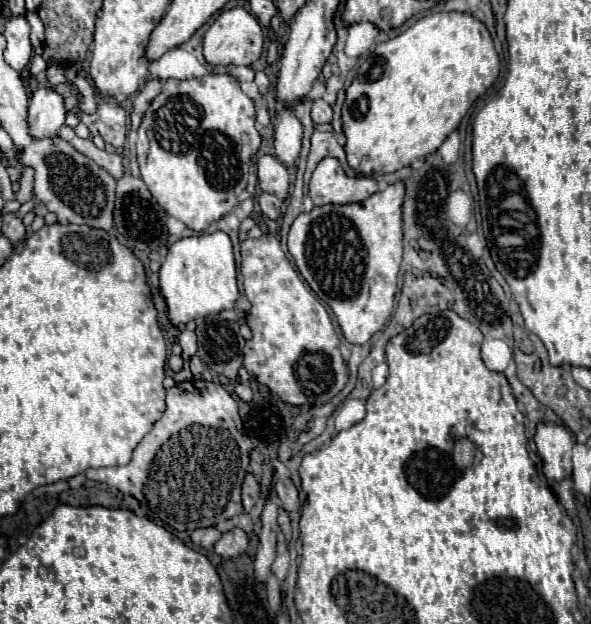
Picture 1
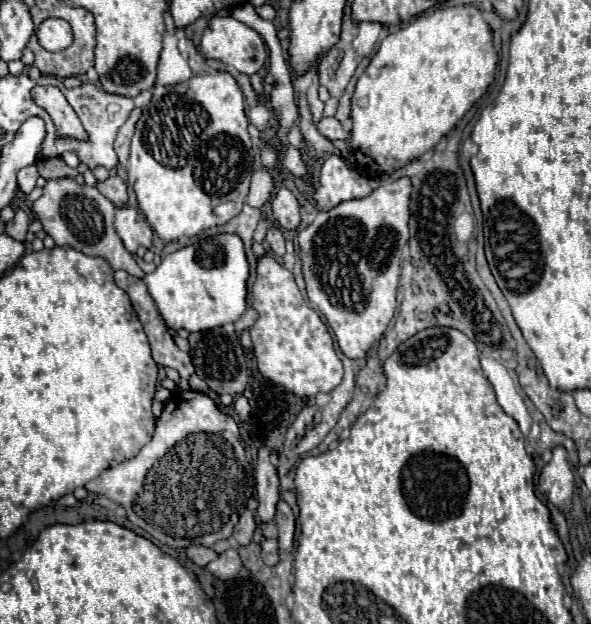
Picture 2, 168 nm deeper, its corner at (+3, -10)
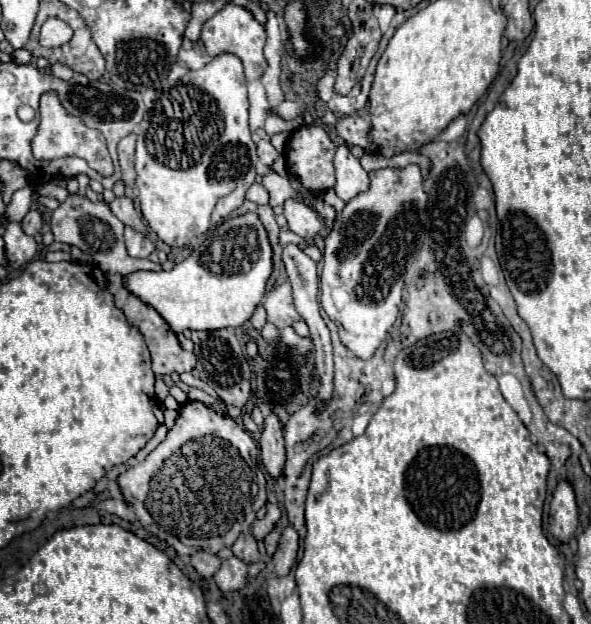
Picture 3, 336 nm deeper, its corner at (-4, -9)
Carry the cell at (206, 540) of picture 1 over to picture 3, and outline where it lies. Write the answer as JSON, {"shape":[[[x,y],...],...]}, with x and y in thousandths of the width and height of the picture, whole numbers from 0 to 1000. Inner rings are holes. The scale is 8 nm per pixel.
{"shape":[[[333,883],[323,889],[323,905],[333,912],[337,921],[343,921],[347,928],[360,925],[360,918],[371,912],[374,905],[374,896],[360,886],[350,886],[350,883]]]}

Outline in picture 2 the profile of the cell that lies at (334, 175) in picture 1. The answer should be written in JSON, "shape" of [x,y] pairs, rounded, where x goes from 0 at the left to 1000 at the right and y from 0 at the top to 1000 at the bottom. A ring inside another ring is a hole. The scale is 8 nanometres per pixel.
{"shape":[[[562,247],[545,263],[541,285],[531,301],[531,317],[541,337],[562,337],[582,321],[623,314],[633,301],[640,301],[640,295],[643,288],[636,282],[592,272],[575,250]]]}

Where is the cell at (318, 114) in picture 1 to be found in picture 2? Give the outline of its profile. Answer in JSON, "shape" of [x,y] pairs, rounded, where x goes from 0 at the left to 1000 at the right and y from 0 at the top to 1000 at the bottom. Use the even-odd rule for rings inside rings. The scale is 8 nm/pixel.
{"shape":[[[545,189],[545,192],[538,196],[538,208],[541,208],[552,221],[558,221],[562,228],[565,228],[565,224],[589,224],[589,221],[592,221],[592,212],[585,212],[569,189]]]}

